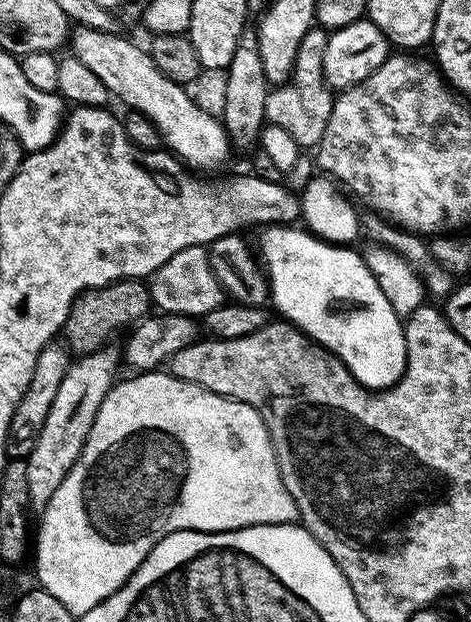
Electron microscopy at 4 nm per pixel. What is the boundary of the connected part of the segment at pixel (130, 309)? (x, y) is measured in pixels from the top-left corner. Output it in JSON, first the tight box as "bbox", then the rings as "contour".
{"bbox":[64,278,151,356],"contour":[[[122,278],[95,290],[86,290],[72,304],[64,327],[64,342],[75,355],[81,356],[101,350],[111,341],[117,330],[125,331],[151,313],[150,288],[145,281]]]}

